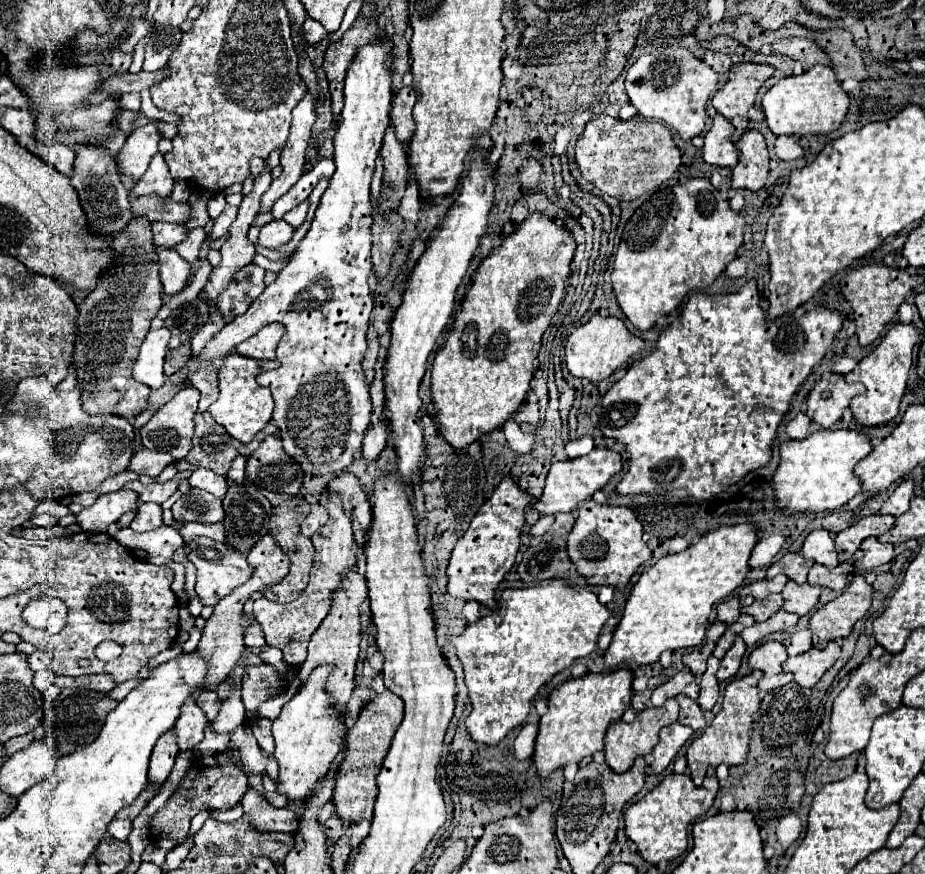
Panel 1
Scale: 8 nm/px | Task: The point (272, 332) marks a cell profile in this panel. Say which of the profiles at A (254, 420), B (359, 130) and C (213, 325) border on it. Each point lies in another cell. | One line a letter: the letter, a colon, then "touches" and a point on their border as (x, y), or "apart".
A: touches (251, 357)
B: touches (260, 329)
C: apart

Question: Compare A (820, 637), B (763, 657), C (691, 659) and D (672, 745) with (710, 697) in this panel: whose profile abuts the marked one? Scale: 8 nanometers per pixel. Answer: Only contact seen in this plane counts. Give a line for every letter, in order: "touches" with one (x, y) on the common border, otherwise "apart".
A: apart
B: apart
C: touches (705, 667)
D: apart

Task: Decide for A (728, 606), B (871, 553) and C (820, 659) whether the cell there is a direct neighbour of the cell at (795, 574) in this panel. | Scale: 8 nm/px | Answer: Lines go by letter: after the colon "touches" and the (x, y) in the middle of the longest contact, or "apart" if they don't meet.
A: apart
B: apart
C: apart

